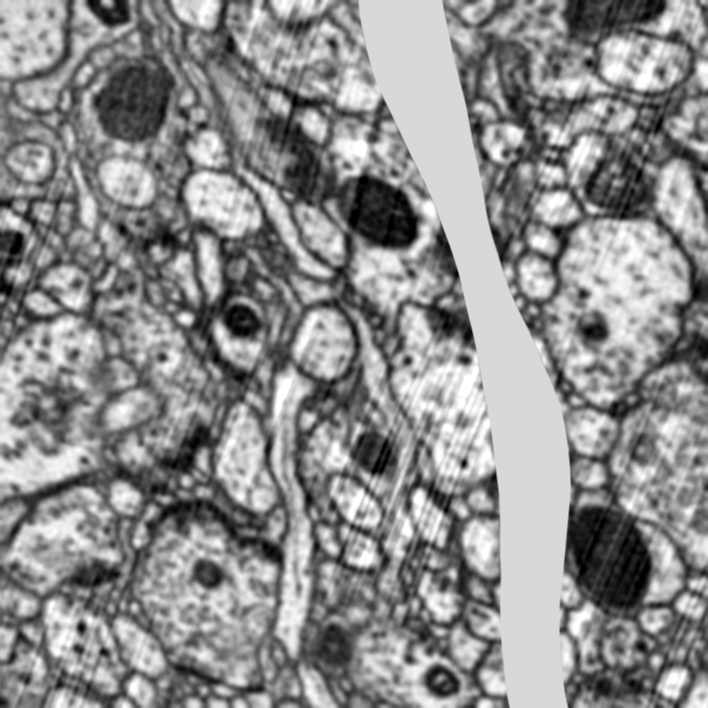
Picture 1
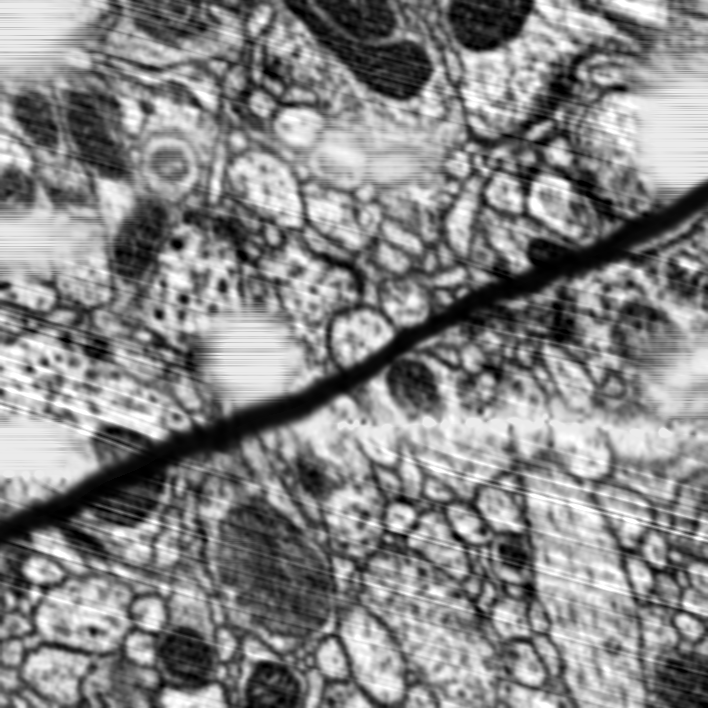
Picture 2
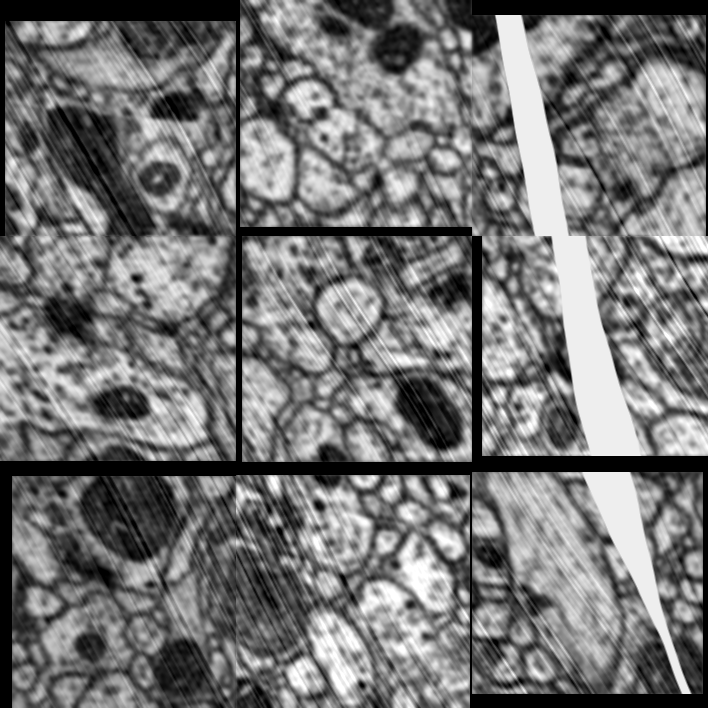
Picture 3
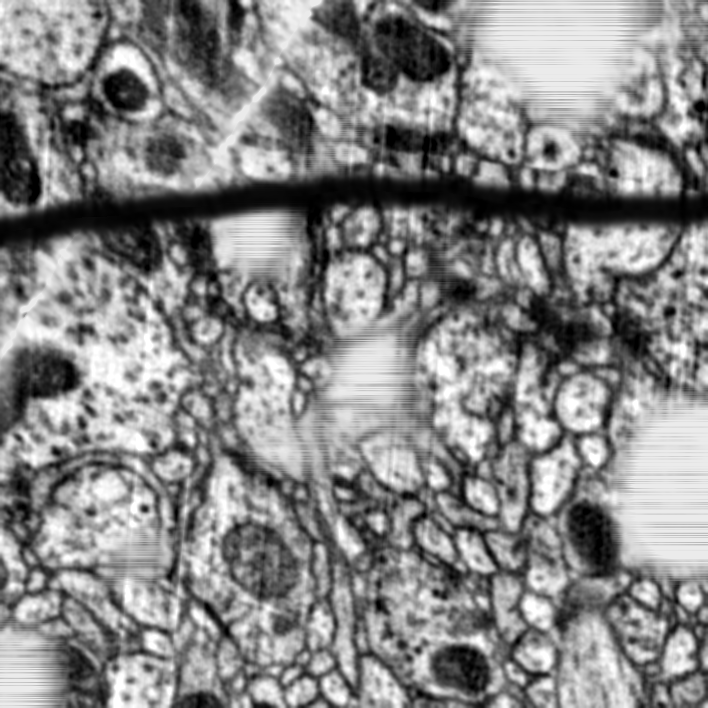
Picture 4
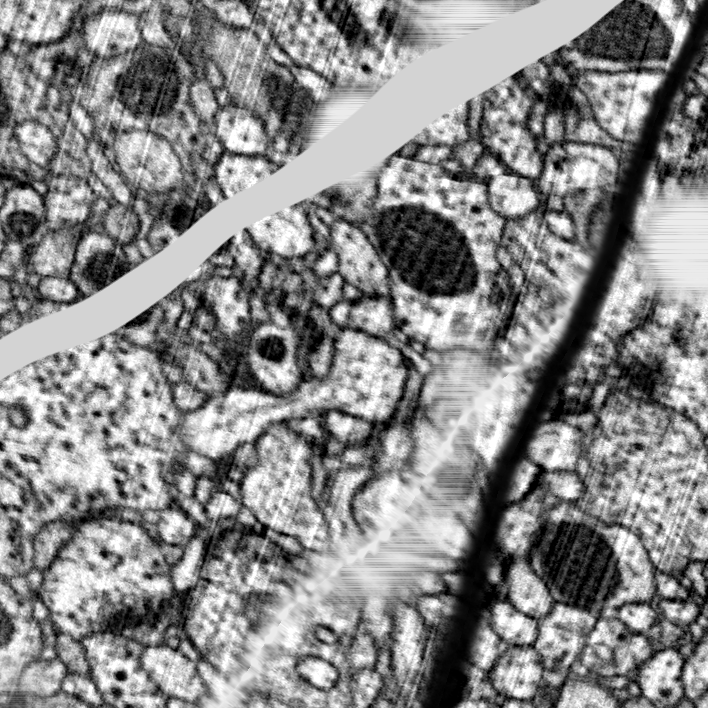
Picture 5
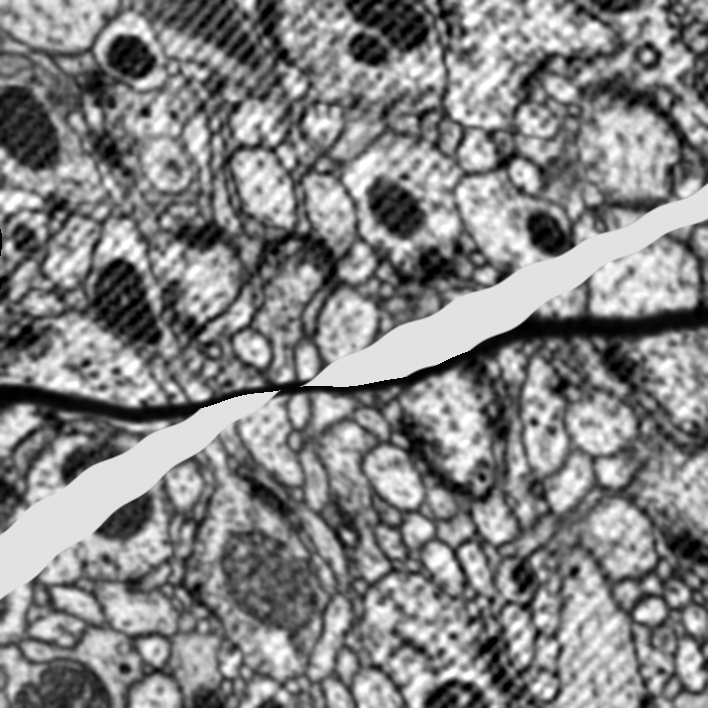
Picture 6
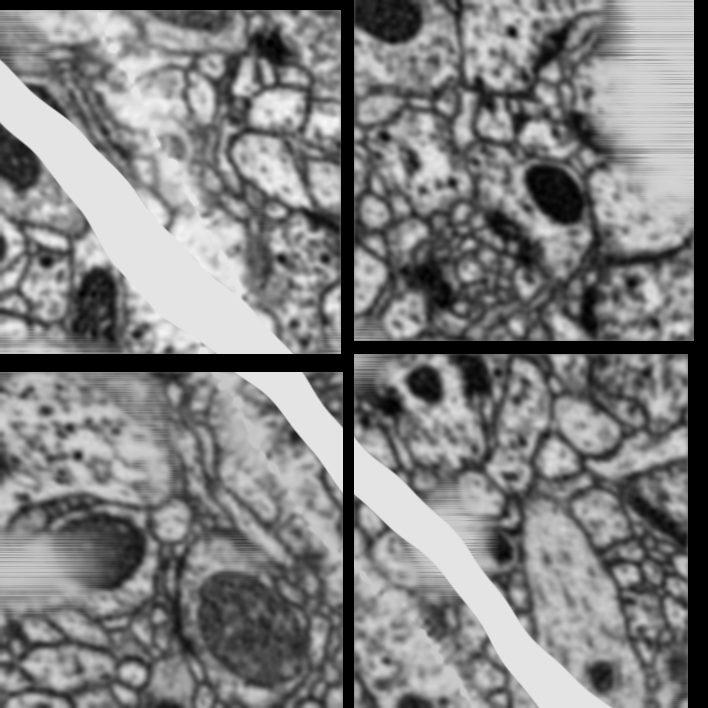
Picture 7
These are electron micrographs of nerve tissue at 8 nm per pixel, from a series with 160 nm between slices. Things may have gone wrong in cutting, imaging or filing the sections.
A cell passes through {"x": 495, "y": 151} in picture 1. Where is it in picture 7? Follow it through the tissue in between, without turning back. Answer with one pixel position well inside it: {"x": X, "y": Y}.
{"x": 495, "y": 123}

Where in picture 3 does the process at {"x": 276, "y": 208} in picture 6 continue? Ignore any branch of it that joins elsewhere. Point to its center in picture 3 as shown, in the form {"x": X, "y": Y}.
{"x": 267, "y": 162}

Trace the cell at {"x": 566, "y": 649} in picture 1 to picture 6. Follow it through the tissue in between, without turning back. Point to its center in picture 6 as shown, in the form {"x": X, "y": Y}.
{"x": 545, "y": 687}

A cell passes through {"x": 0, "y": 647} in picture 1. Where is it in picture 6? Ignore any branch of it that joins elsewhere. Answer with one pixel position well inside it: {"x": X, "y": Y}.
{"x": 64, "y": 629}

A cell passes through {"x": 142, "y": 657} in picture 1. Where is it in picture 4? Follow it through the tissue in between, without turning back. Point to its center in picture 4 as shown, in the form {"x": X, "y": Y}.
{"x": 143, "y": 600}

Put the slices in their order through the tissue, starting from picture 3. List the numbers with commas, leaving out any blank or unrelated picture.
3, 2, 7, 6, 4, 5, 1

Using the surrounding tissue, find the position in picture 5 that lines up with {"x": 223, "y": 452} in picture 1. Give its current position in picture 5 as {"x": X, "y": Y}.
{"x": 264, "y": 490}

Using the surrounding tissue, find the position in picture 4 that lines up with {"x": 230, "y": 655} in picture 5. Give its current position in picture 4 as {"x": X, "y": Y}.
{"x": 211, "y": 595}

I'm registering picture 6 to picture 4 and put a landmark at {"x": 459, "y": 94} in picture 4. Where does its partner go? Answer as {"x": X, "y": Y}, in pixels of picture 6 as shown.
{"x": 439, "y": 65}

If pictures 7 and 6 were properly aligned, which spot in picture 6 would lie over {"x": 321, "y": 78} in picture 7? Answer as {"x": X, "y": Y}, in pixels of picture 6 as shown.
{"x": 317, "y": 79}

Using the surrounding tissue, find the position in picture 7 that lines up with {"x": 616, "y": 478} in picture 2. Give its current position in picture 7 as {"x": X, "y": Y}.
{"x": 594, "y": 479}

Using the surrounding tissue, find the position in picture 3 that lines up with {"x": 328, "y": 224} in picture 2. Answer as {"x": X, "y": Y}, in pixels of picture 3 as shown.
{"x": 320, "y": 202}

